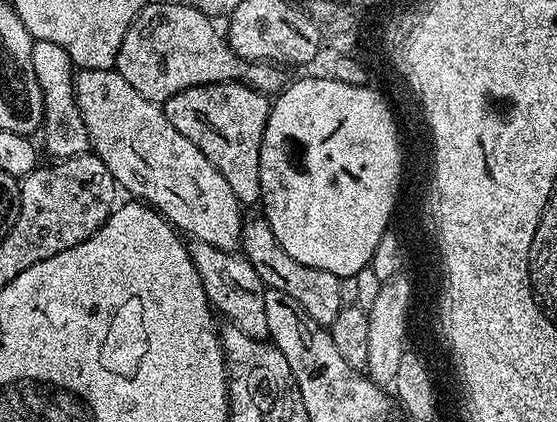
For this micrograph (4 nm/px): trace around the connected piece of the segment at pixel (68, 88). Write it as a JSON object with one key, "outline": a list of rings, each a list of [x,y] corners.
{"outline":[[[33,40],[30,62],[34,62],[34,78],[38,78],[38,86],[42,90],[42,137],[44,136],[45,150],[52,155],[53,161],[81,156],[89,151],[90,145],[86,134],[86,122],[82,122],[82,114],[76,101],[76,78],[70,54],[66,54],[66,50],[62,50],[62,46],[57,46],[54,42]]]}

